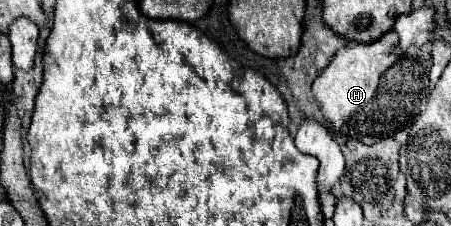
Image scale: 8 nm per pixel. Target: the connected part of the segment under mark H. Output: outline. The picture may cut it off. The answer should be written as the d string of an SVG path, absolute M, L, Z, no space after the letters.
M390 31L372 45L348 45L346 49L340 49L340 53L336 53L336 57L330 61L328 69L324 69L314 79L312 95L324 115L326 125L334 135L356 137L366 145L374 145L390 135L390 113L394 109L396 109L396 127L408 127L424 111L426 99L430 95L428 91L430 67L432 67L430 51L424 53L422 49L410 49L410 53L400 53L400 49L396 49L396 33Z

